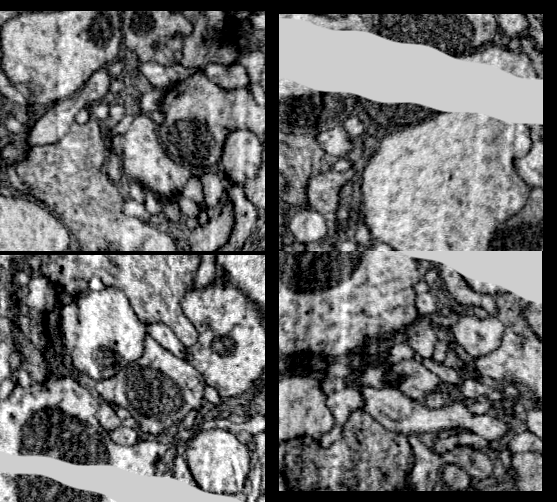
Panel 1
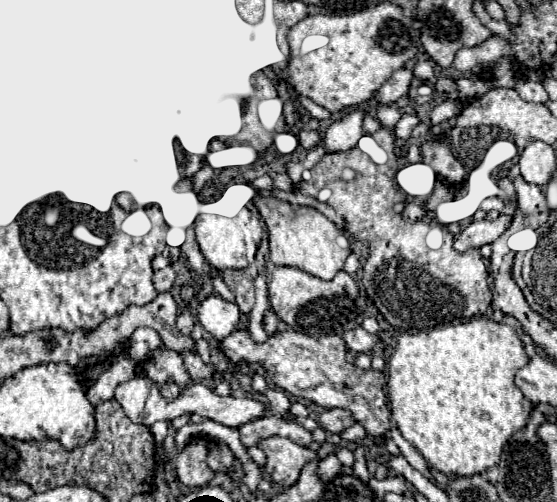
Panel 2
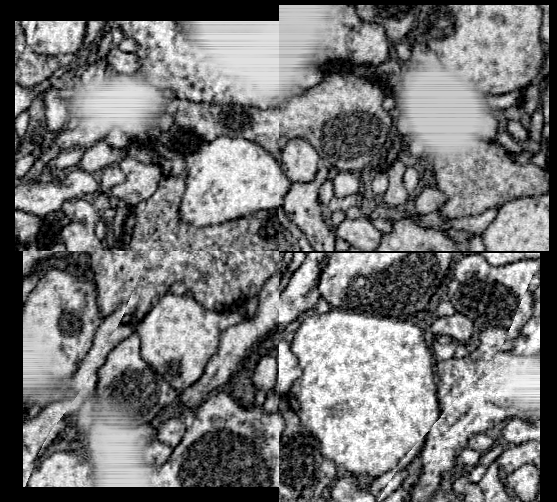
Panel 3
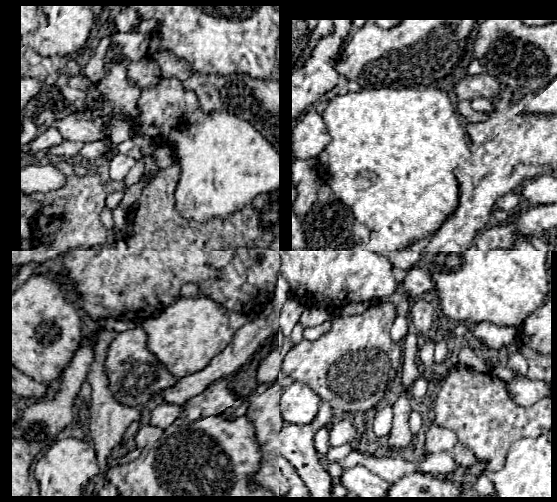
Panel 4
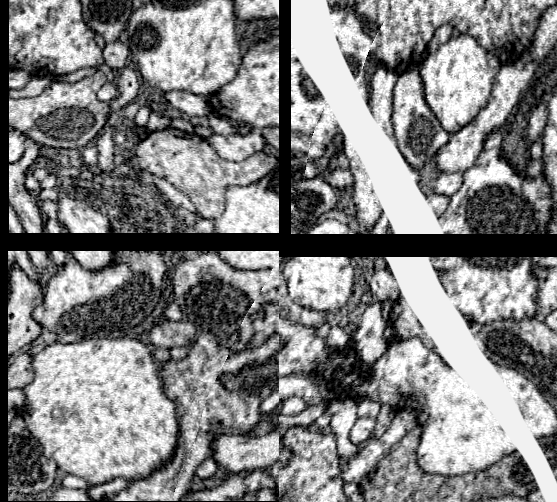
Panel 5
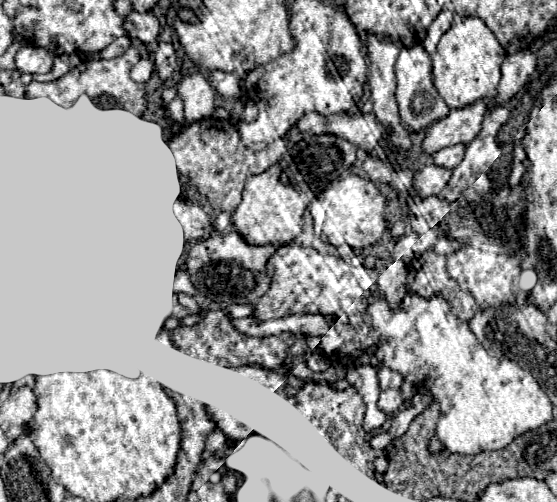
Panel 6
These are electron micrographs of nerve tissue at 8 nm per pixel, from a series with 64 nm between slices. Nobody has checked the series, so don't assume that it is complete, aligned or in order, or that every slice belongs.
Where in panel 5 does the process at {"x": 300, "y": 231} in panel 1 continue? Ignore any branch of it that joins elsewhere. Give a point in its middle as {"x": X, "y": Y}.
{"x": 208, "y": 469}

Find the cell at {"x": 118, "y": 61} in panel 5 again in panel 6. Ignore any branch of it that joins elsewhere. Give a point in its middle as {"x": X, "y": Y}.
{"x": 144, "y": 26}

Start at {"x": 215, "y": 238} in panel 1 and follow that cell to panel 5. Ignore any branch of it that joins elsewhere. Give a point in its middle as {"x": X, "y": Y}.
{"x": 83, "y": 223}

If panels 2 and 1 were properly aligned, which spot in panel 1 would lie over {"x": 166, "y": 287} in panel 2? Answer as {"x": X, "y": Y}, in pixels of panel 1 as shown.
{"x": 424, "y": 308}

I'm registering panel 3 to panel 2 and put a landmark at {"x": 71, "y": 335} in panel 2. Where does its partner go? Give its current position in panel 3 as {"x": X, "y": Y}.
{"x": 214, "y": 114}

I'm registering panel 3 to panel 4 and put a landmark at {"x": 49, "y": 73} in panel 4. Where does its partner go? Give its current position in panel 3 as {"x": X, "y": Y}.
{"x": 46, "y": 75}

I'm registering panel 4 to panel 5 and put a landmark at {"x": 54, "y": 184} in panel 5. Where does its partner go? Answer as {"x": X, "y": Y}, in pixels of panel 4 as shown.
{"x": 349, "y": 456}

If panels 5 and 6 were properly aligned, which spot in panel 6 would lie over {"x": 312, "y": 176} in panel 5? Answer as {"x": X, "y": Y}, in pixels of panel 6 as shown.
{"x": 335, "y": 132}

